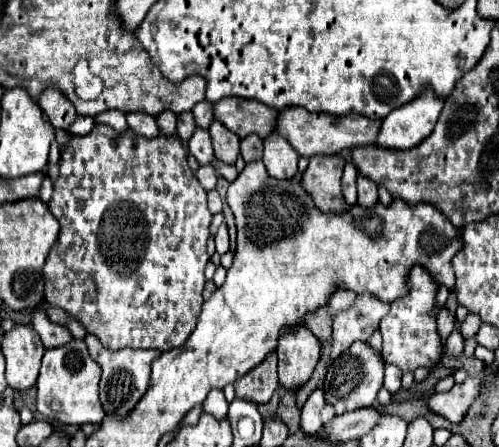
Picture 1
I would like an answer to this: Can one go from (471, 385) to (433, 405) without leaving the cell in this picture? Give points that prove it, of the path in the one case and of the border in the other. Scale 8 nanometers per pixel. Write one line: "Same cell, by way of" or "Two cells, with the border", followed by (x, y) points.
Same cell, by way of (461, 402)

